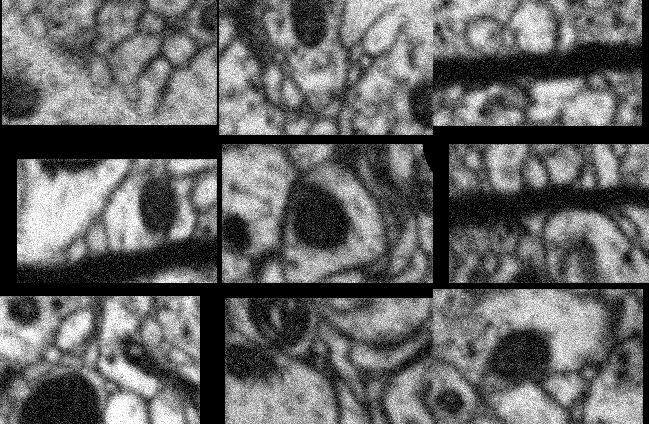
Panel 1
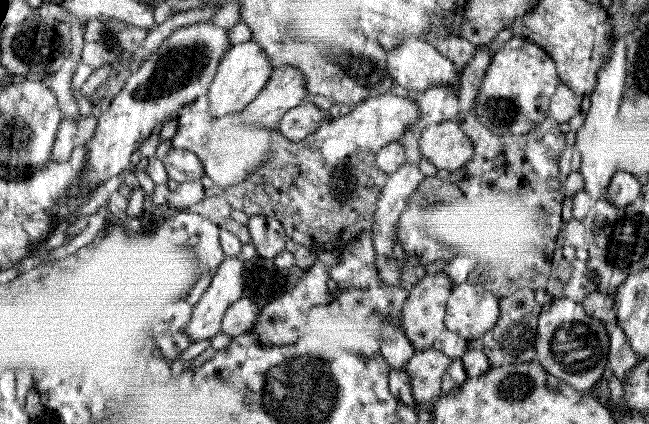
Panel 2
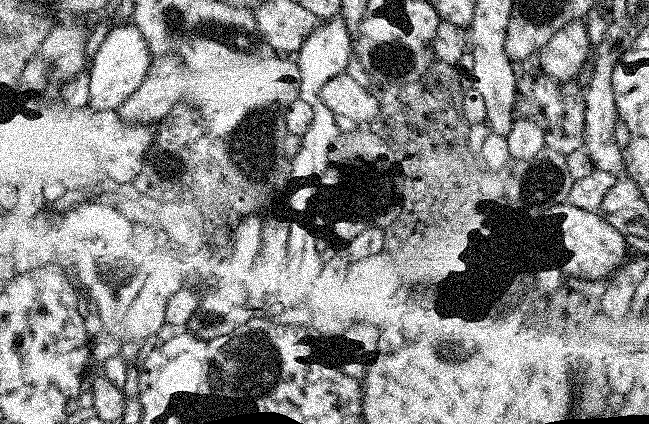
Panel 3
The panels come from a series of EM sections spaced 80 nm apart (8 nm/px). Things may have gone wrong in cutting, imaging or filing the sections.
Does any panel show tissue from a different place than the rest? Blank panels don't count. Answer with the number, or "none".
none

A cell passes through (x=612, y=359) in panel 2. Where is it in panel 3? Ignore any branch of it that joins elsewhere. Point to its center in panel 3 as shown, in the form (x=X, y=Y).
(x=549, y=276)

